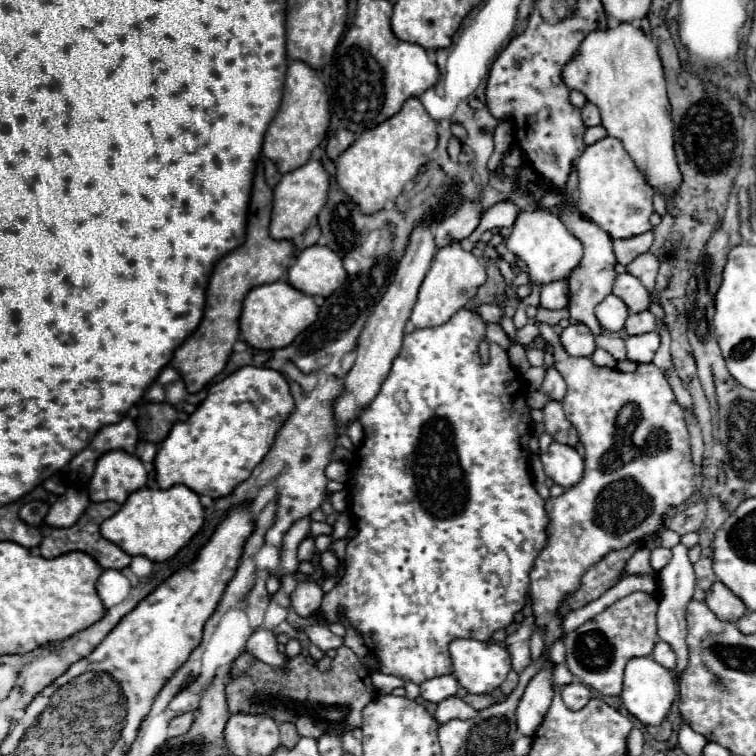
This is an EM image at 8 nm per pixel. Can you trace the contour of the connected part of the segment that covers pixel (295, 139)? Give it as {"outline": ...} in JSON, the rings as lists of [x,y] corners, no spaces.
{"outline":[[[291,62],[287,68],[287,80],[285,80],[281,108],[265,132],[263,156],[269,158],[281,174],[297,170],[297,168],[301,168],[301,164],[309,162],[313,148],[317,148],[321,144],[321,140],[327,134],[327,128],[329,128],[329,100],[327,100],[327,92],[325,92],[323,82],[317,78],[317,72],[313,68],[309,68],[305,62]]]}

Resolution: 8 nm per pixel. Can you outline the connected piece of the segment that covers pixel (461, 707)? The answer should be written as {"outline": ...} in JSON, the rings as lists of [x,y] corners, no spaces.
{"outline":[[[451,696],[451,698],[445,698],[443,702],[437,704],[437,712],[435,712],[435,720],[445,724],[449,720],[469,720],[477,716],[477,710],[473,710],[469,704],[465,704],[459,696]]]}

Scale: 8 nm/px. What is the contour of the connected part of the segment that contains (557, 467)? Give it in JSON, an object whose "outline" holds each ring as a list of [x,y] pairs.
{"outline":[[[553,442],[547,452],[541,454],[541,462],[545,474],[553,478],[555,484],[561,484],[565,488],[577,484],[583,476],[583,458],[575,448],[569,448],[567,444]]]}

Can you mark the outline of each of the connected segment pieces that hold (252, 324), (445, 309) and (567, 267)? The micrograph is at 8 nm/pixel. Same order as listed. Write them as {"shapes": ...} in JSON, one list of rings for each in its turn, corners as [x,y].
{"shapes":[[[[273,282],[253,288],[243,300],[243,312],[239,318],[241,338],[257,350],[275,350],[289,346],[307,326],[317,320],[317,306],[311,296],[301,294],[287,282]]],[[[459,244],[441,248],[435,254],[431,268],[419,288],[419,296],[413,306],[413,314],[411,314],[413,326],[431,328],[431,326],[445,324],[457,310],[465,308],[473,300],[473,296],[477,294],[477,288],[481,288],[481,284],[485,284],[485,280],[487,280],[485,268],[477,262],[477,258],[471,252],[461,250]]],[[[543,208],[519,212],[519,216],[513,224],[513,232],[505,240],[505,246],[527,264],[529,274],[531,274],[533,282],[537,282],[537,284],[547,284],[553,280],[567,278],[579,266],[579,262],[583,258],[581,242],[565,228],[563,220],[557,214],[543,210]]]]}

